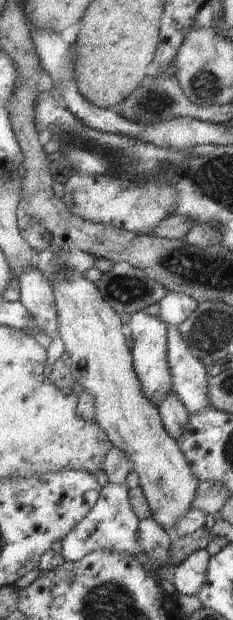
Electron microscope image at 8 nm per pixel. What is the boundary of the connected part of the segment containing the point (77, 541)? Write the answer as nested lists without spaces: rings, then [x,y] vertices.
[[[108,483],[103,487],[103,494],[100,496],[99,502],[96,503],[94,509],[90,511],[88,517],[74,527],[72,533],[66,536],[64,541],[61,541],[61,555],[68,562],[76,563],[83,555],[90,554],[93,551],[122,551],[128,555],[138,557],[138,561],[142,563],[142,567],[148,571],[152,577],[158,575],[152,567],[150,557],[142,551],[140,547],[140,521],[139,515],[136,515],[135,508],[132,507],[129,487],[127,485],[116,485]]]

